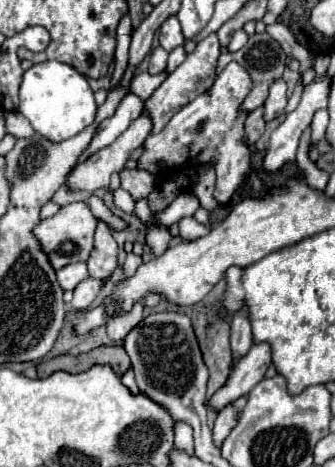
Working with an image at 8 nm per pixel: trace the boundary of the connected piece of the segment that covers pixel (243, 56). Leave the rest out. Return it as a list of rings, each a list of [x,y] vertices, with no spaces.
[[[255,33],[253,37],[249,37],[247,45],[241,51],[233,53],[233,59],[237,63],[243,63],[253,79],[253,89],[241,105],[243,113],[251,113],[265,103],[269,85],[283,75],[287,55],[271,35]]]

